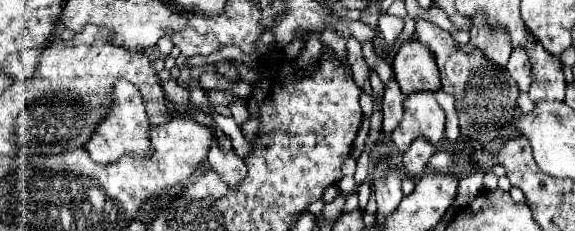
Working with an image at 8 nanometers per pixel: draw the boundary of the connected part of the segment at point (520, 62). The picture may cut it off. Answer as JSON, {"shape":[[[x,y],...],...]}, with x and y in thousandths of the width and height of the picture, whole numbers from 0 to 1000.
{"shape":[[[896,208],[889,225],[889,251],[885,251],[885,268],[882,268],[878,294],[892,329],[892,346],[903,364],[903,390],[917,398],[920,364],[923,364],[923,303],[920,303],[917,225],[910,208]]]}

